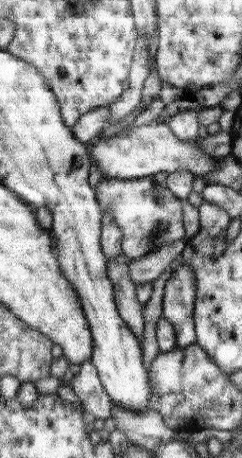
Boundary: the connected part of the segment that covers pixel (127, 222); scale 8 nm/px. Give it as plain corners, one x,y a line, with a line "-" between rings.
105,176
97,186
106,212
114,212
116,220
126,233
125,254
133,260
141,259
170,243
186,238
184,200
173,189
156,181
155,176
114,178

